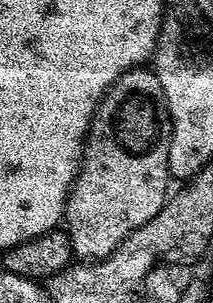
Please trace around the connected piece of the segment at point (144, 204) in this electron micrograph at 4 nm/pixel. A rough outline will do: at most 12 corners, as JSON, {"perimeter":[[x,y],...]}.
{"perimeter":[[150,67],[99,100],[65,231],[112,256],[169,199],[171,116]]}

